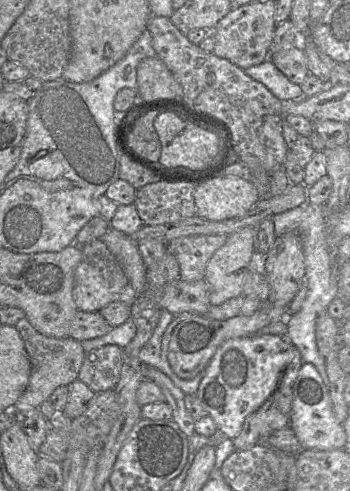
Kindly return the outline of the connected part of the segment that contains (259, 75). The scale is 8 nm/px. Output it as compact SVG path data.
M266 59L259 65L247 68L244 72L254 80L262 83L280 100L301 99L304 97L300 86L290 82L270 59Z

